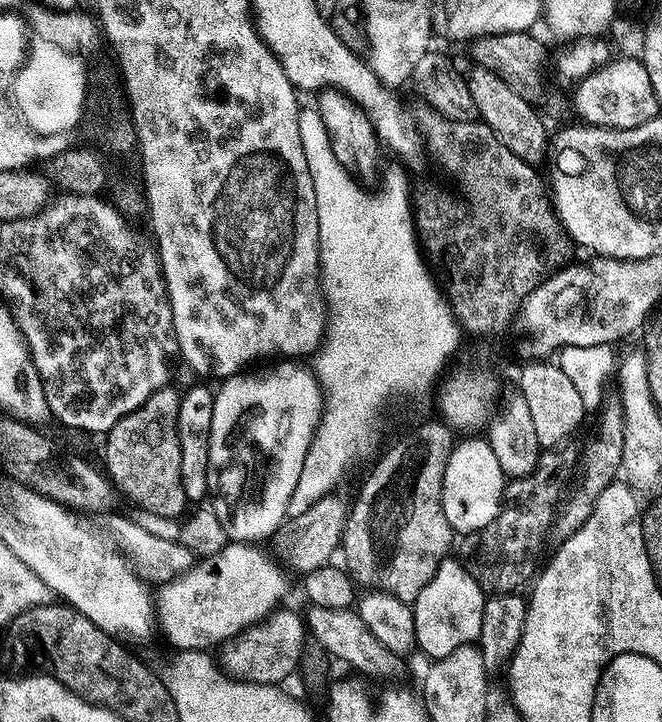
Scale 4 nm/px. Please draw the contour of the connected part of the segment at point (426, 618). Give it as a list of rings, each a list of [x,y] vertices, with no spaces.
[[[445,558],[441,562],[434,578],[430,578],[430,582],[426,582],[422,594],[418,594],[416,603],[412,605],[416,648],[419,651],[424,651],[428,655],[429,661],[441,660],[446,658],[446,654],[454,654],[454,650],[458,650],[458,646],[476,644],[482,630],[482,610],[484,609],[486,593],[480,589],[478,582],[474,582],[474,578],[468,573],[467,567],[452,559]]]

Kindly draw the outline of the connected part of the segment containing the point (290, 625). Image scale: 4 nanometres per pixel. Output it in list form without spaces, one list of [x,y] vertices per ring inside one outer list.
[[[276,610],[259,624],[239,632],[223,645],[224,653],[218,656],[219,663],[229,676],[246,680],[250,684],[283,685],[288,675],[295,673],[300,666],[300,659],[306,651],[306,624],[296,612]]]

